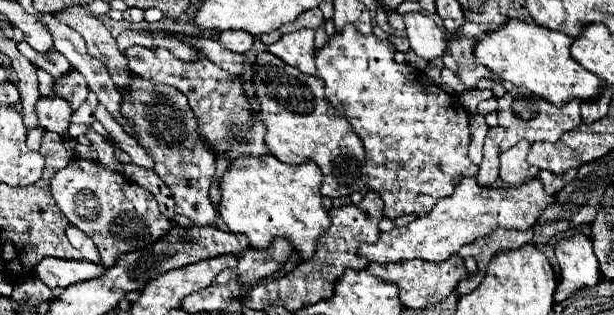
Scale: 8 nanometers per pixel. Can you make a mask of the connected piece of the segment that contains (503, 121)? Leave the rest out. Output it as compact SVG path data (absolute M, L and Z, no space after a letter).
M517 90L507 92L505 96L499 98L499 108L497 108L497 116L499 116L499 124L507 128L507 136L501 142L501 150L507 150L511 146L515 146L519 140L529 140L529 142L537 142L537 140L549 140L549 142L557 142L565 132L573 130L575 126L581 124L581 114L579 114L579 106L581 102L569 100L563 106L553 106L543 98L535 98L535 96L519 96Z

